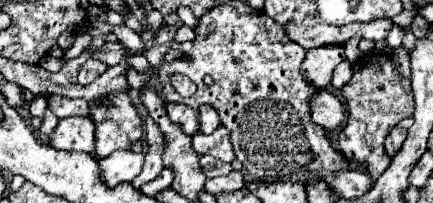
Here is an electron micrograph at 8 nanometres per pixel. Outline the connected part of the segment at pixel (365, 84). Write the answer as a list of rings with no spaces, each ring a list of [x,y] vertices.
[[[369,51],[353,63],[353,77],[341,87],[341,97],[347,103],[347,121],[339,133],[339,151],[343,151],[349,161],[363,165],[373,179],[379,179],[391,163],[383,147],[385,137],[401,119],[413,115],[411,81],[399,75],[391,55]]]

